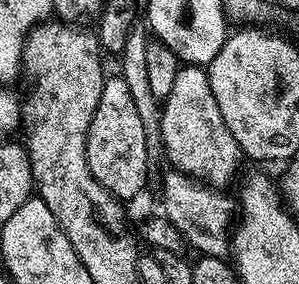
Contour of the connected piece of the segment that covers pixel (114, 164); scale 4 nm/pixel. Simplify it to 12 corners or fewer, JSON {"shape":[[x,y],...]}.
{"shape":[[122,77],[104,79],[86,160],[118,199],[148,182],[146,133]]}

